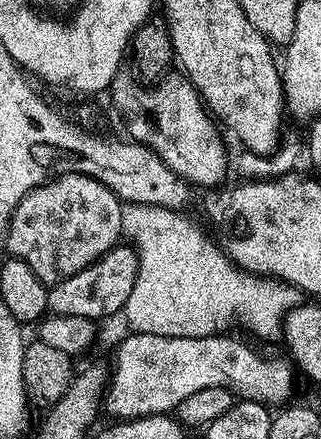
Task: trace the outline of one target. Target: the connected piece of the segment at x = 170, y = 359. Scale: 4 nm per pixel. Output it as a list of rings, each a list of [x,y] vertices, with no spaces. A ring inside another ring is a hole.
[[[127,335],[115,353],[115,366],[112,364],[109,369],[109,380],[105,385],[105,409],[107,405],[115,419],[167,415],[178,410],[181,399],[204,387],[225,387],[244,401],[272,403],[285,400],[291,393],[291,384],[296,377],[292,366],[286,360],[270,361],[267,357],[258,357],[245,342],[231,336]]]

